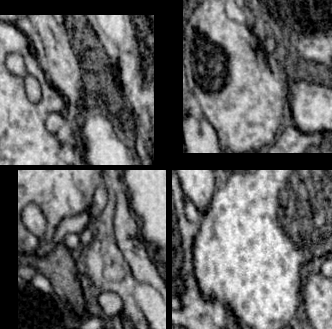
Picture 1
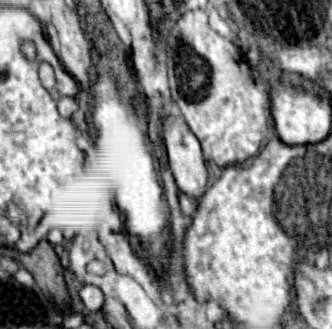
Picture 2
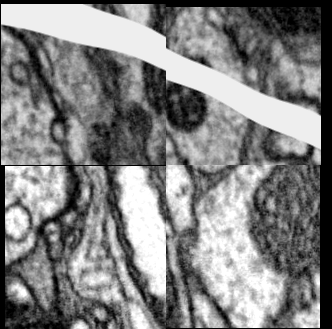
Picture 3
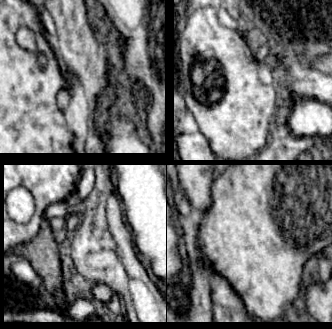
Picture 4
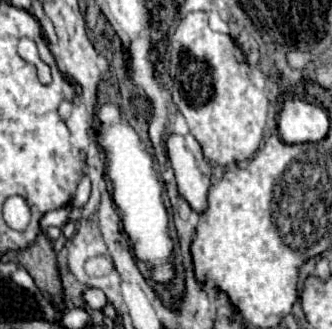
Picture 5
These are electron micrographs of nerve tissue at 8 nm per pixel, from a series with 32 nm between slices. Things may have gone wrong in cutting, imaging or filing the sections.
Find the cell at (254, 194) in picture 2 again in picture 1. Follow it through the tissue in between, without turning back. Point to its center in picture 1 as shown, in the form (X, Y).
(260, 229)

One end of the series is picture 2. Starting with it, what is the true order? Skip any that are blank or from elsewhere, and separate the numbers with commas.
2, 1, 5, 4, 3

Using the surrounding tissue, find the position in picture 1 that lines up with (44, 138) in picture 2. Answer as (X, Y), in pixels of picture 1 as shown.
(31, 152)

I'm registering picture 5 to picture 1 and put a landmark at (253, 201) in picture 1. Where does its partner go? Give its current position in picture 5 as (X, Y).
(247, 196)

